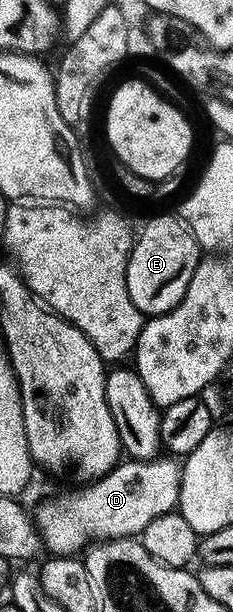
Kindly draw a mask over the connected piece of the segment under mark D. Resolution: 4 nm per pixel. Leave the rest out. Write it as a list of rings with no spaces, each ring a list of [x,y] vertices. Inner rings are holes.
[[[175,458],[153,460],[124,459],[115,465],[105,476],[88,483],[72,496],[55,496],[47,500],[39,509],[34,509],[33,519],[39,532],[42,547],[53,556],[75,556],[82,553],[92,542],[135,538],[142,534],[149,522],[176,511],[179,492],[180,461]]]

